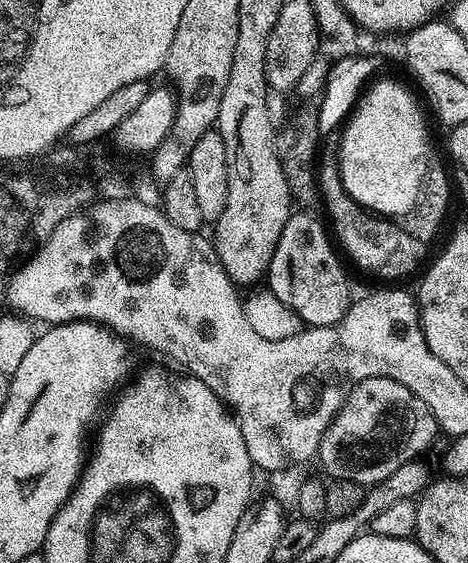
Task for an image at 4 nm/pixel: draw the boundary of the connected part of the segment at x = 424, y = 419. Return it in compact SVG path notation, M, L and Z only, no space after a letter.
M373 376L362 380L359 384L349 389L350 397L347 395L342 401L342 407L338 409L336 418L330 424L328 430L322 435L322 441L318 447L317 463L326 467L325 475L336 480L351 480L354 483L369 486L378 484L392 470L400 470L409 460L417 460L430 448L430 443L440 436L438 424L432 418L428 406L408 390L408 386L400 386L392 378Z

